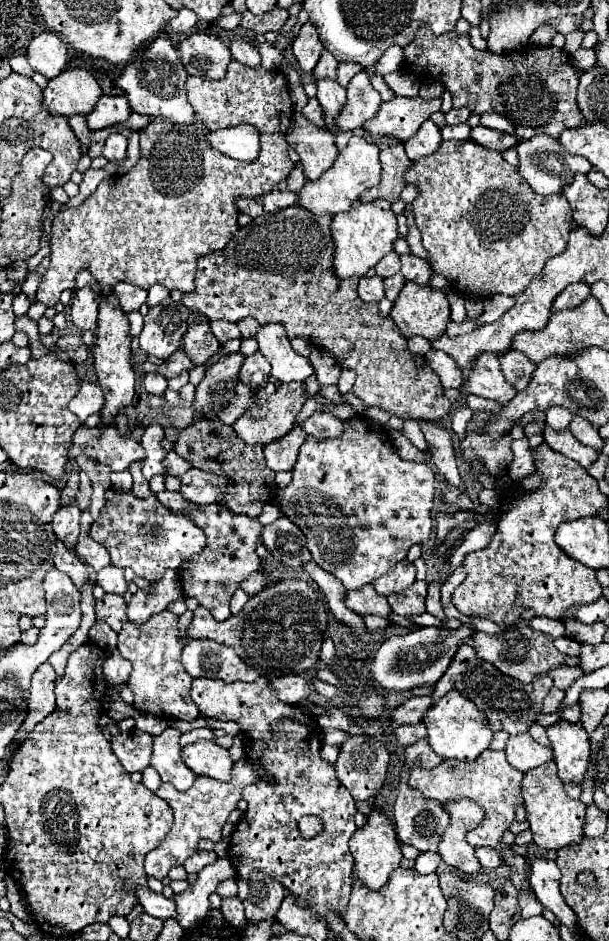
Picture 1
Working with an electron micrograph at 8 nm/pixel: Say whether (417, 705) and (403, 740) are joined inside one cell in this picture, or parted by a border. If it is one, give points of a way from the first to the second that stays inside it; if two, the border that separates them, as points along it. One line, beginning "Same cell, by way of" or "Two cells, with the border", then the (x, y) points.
Two cells, with the border (395, 729), (401, 725), (416, 725), (418, 722), (420, 722), (420, 720), (422, 720)

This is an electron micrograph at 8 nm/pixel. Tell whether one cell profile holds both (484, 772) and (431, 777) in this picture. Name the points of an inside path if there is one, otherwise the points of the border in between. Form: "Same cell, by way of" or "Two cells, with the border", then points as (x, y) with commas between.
Same cell, by way of (458, 775)

